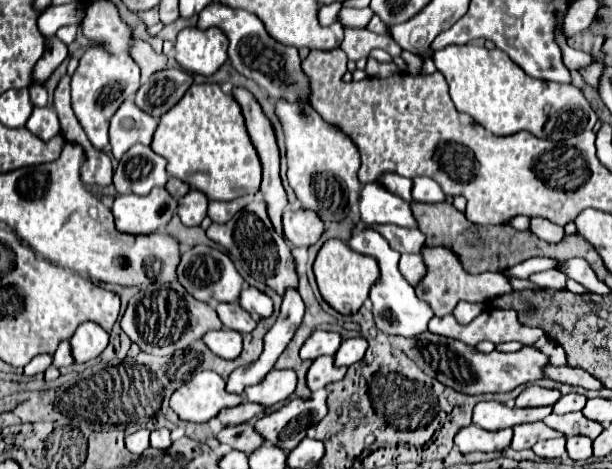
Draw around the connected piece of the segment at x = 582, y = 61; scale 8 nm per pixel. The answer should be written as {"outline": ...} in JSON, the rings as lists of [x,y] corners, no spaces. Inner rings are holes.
{"outline":[[[556,29],[556,37],[558,37],[556,41],[558,41],[558,45],[560,45],[560,51],[562,51],[562,61],[564,61],[564,65],[566,65],[570,71],[580,69],[580,67],[586,67],[586,65],[592,63],[592,59],[590,59],[590,55],[587,52],[576,51],[576,49],[568,47],[566,37],[562,35],[562,29]]]}

